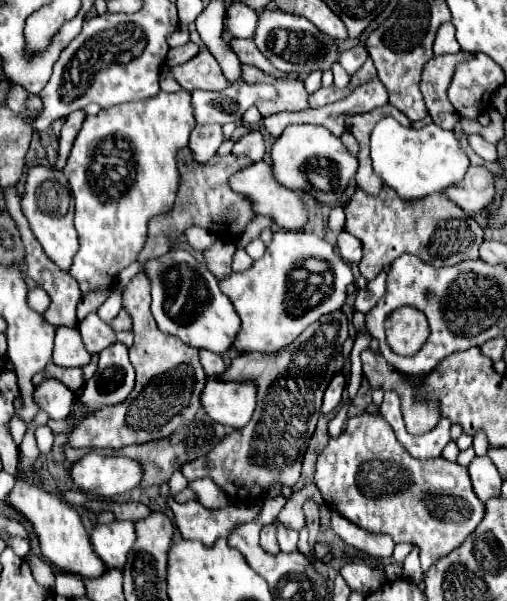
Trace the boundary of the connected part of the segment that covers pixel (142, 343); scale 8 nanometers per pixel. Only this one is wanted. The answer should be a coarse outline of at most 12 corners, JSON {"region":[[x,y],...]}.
{"region":[[150,283],[122,289],[136,385],[86,415],[70,447],[164,439],[200,409],[198,351],[156,327]]}

